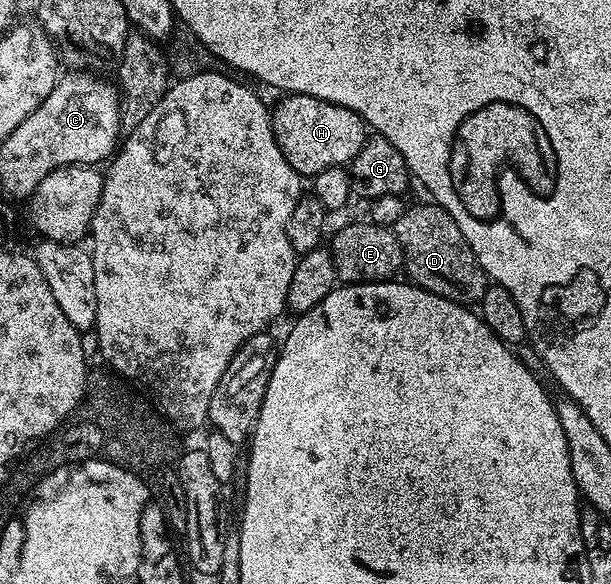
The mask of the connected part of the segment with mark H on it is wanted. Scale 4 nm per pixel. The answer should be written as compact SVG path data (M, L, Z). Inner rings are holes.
M291 93L281 99L283 101L272 109L276 143L284 159L288 159L290 166L303 178L313 178L314 174L328 171L337 165L349 166L360 147L364 147L368 126L366 120L356 115L356 111L328 103L324 99L316 99L307 93Z

